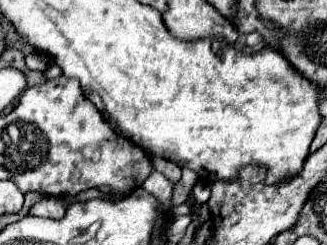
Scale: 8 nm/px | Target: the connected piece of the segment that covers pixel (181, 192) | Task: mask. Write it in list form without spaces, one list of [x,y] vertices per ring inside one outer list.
[[[183,167],[183,177],[181,177],[181,181],[179,181],[179,183],[173,187],[171,203],[173,203],[173,205],[181,205],[181,203],[185,203],[197,179],[199,179],[199,175],[197,175],[195,171],[191,171],[191,169]]]

